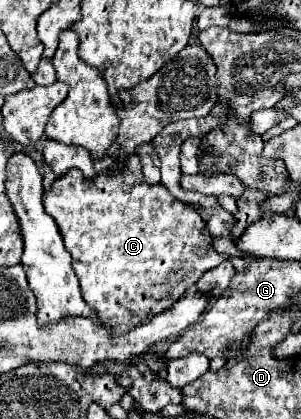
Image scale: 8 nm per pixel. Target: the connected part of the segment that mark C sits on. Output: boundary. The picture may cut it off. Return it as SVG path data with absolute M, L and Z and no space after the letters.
M136 154L128 156L128 160L124 162L122 172L112 172L112 176L96 176L96 178L88 180L88 178L82 176L80 170L72 168L70 172L66 172L64 176L60 176L60 178L54 180L54 184L50 186L50 190L42 196L42 204L44 204L44 210L56 220L58 230L60 230L60 234L62 234L62 238L64 238L64 246L66 246L66 250L72 254L72 268L74 268L78 280L80 280L84 300L94 308L96 318L100 320L100 324L110 330L110 336L122 336L122 334L126 334L128 330L132 330L132 328L136 328L136 326L148 322L148 320L154 318L156 314L168 310L174 302L178 302L178 300L184 296L184 292L186 292L190 286L194 286L194 284L200 280L200 276L202 276L206 270L212 270L212 268L216 268L220 262L230 260L228 254L218 253L212 248L212 236L210 236L210 232L208 232L208 228L206 228L206 224L204 224L204 220L200 218L200 214L198 214L196 208L192 208L192 206L188 206L188 204L182 204L182 202L178 202L176 198L172 198L170 192L168 192L162 184L154 184L154 186L152 186L152 184L144 184L144 178L140 176L140 158L138 158Z

